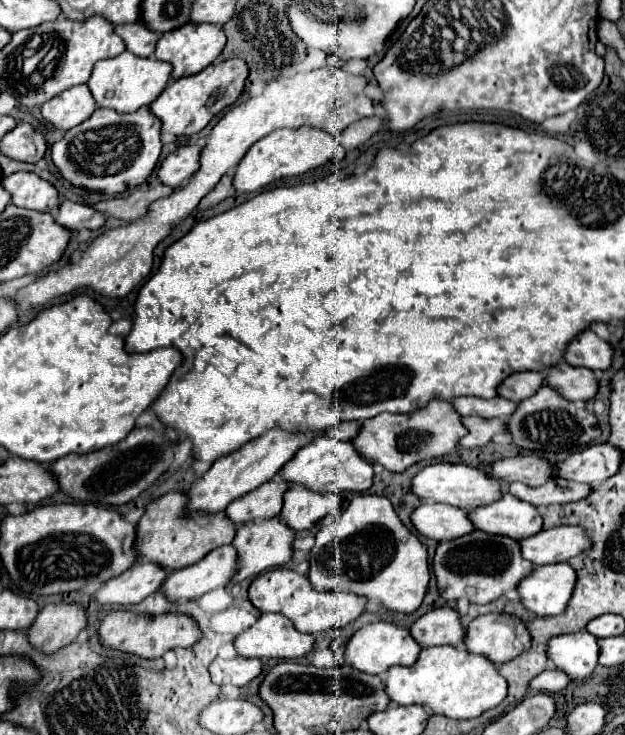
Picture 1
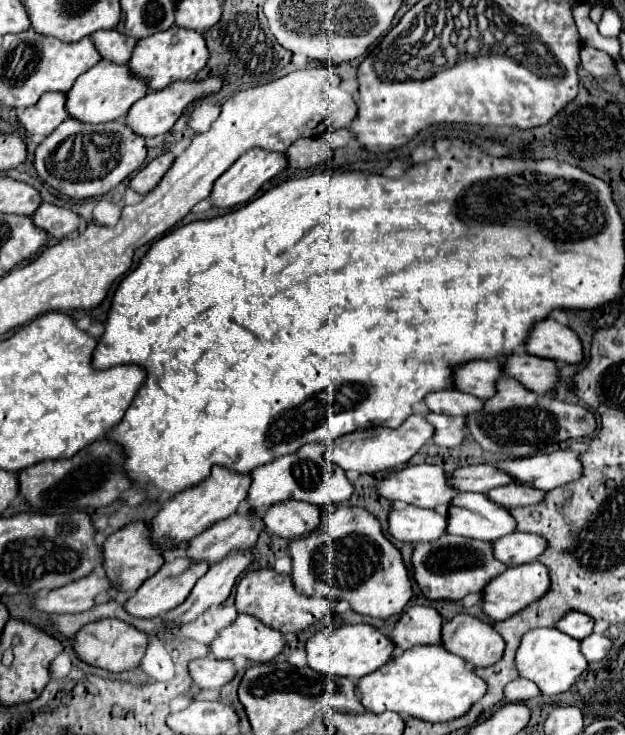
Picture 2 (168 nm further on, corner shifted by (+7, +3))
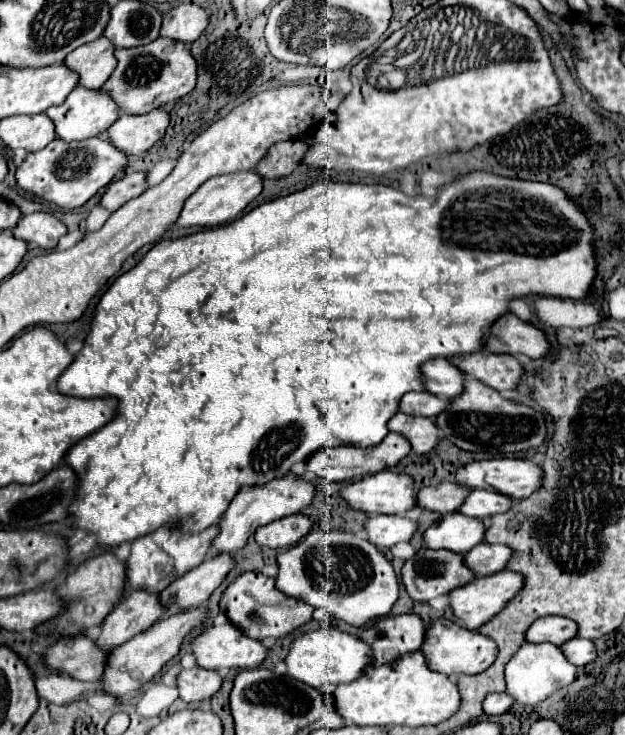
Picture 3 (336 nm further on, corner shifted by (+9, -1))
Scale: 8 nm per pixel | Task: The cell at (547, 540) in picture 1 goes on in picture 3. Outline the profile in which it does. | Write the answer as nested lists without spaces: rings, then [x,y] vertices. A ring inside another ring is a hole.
[[[482,543],[474,547],[470,553],[464,555],[466,565],[474,569],[478,575],[492,575],[506,569],[508,561],[512,559],[512,549],[508,545],[490,545]]]

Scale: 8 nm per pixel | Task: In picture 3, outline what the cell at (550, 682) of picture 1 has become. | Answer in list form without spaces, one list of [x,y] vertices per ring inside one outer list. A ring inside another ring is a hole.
[[[490,693],[484,701],[484,711],[488,715],[502,715],[514,705],[514,697],[508,693]]]

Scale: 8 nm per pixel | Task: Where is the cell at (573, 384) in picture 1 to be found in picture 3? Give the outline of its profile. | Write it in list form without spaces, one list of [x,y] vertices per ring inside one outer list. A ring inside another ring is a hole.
[[[478,351],[466,357],[458,357],[452,363],[456,363],[468,377],[480,379],[482,383],[494,387],[500,393],[518,389],[518,383],[526,373],[516,357],[498,353]]]

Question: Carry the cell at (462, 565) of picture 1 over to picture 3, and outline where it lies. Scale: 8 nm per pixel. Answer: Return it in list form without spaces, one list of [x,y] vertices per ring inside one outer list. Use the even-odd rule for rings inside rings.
[[[422,547],[402,567],[404,587],[406,587],[408,595],[414,601],[430,601],[430,599],[434,599],[438,595],[446,595],[446,593],[458,589],[460,585],[466,585],[468,581],[474,581],[474,577],[476,577],[476,573],[464,563],[464,555],[454,553],[454,551],[446,551],[446,549]]]

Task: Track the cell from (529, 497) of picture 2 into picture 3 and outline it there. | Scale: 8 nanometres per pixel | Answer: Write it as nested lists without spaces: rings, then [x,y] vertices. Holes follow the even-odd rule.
[[[474,489],[464,505],[458,509],[470,517],[478,517],[478,519],[486,519],[492,517],[496,513],[506,513],[512,507],[512,499],[504,497],[502,493],[496,491],[484,491],[484,489]]]

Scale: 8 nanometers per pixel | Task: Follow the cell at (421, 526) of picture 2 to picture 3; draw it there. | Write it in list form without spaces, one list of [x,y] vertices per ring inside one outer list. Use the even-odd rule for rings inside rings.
[[[370,515],[364,525],[370,543],[376,547],[394,547],[400,541],[410,541],[418,531],[418,521],[398,515]]]

